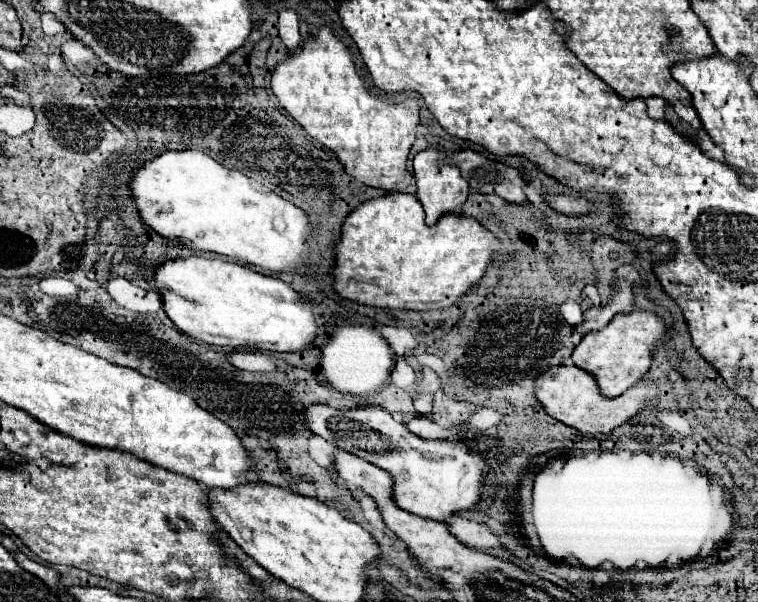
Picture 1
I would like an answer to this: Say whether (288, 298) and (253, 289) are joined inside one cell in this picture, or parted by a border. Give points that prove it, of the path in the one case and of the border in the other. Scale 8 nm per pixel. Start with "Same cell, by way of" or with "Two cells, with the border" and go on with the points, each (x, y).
Same cell, by way of (288, 296)

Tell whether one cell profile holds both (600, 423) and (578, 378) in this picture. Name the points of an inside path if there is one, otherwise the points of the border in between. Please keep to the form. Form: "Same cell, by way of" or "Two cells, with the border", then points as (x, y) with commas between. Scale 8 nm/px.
Same cell, by way of (600, 421)

